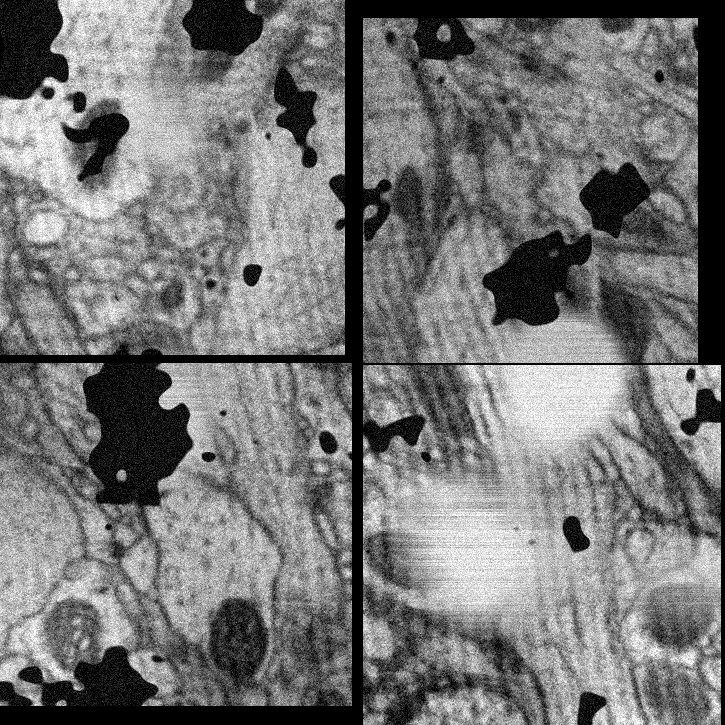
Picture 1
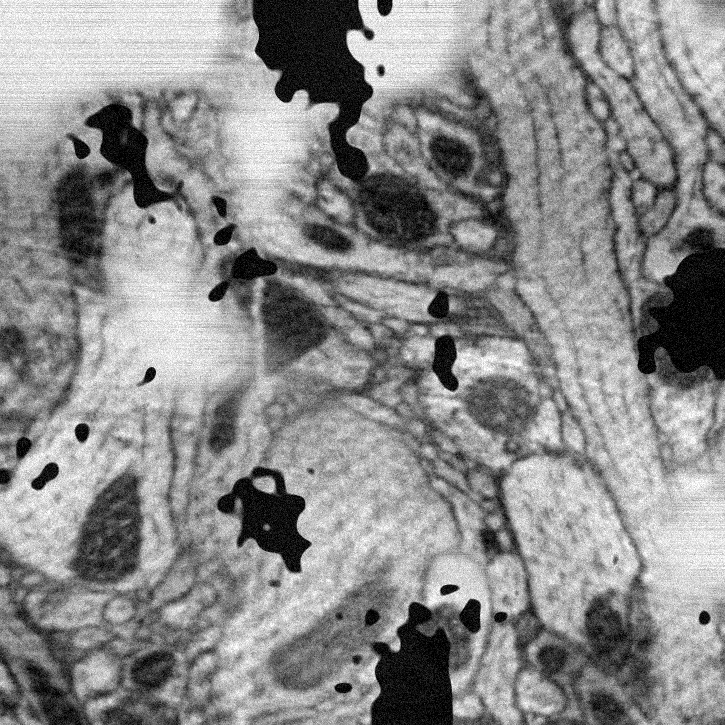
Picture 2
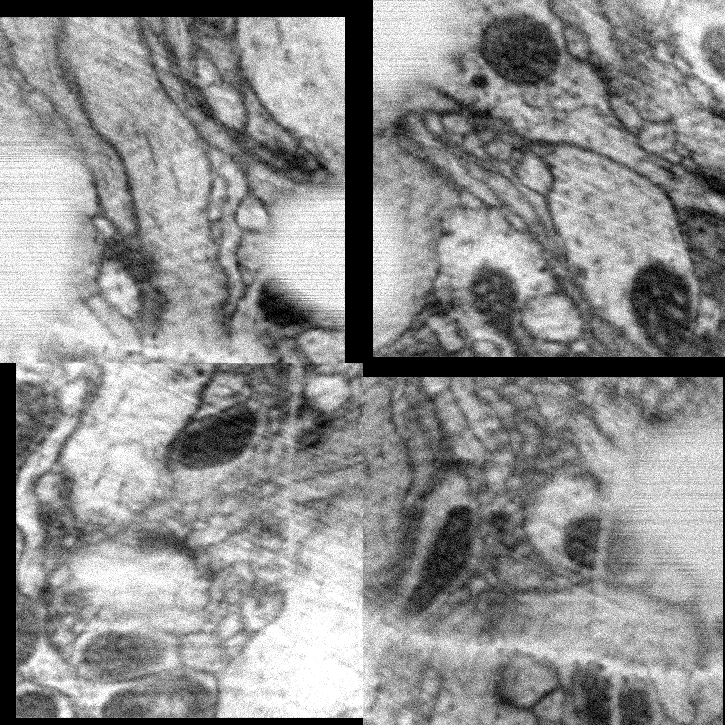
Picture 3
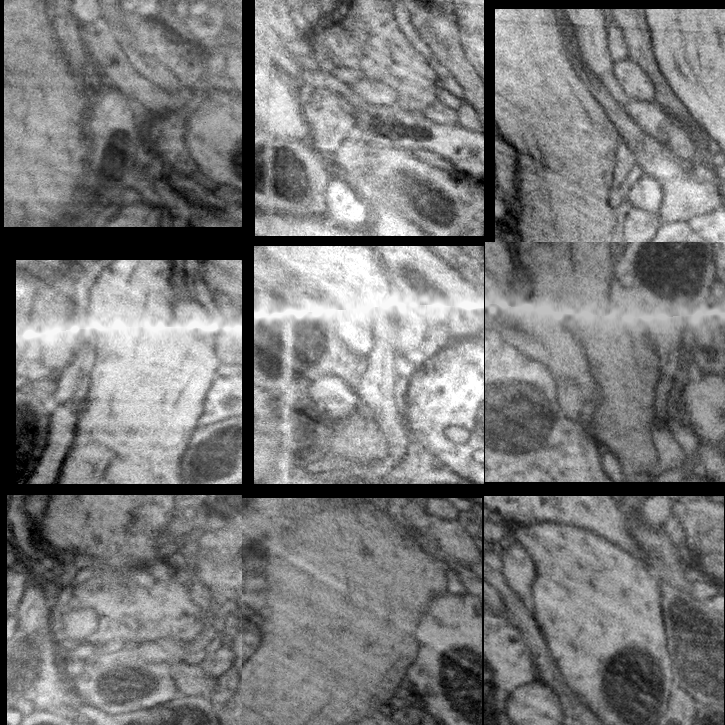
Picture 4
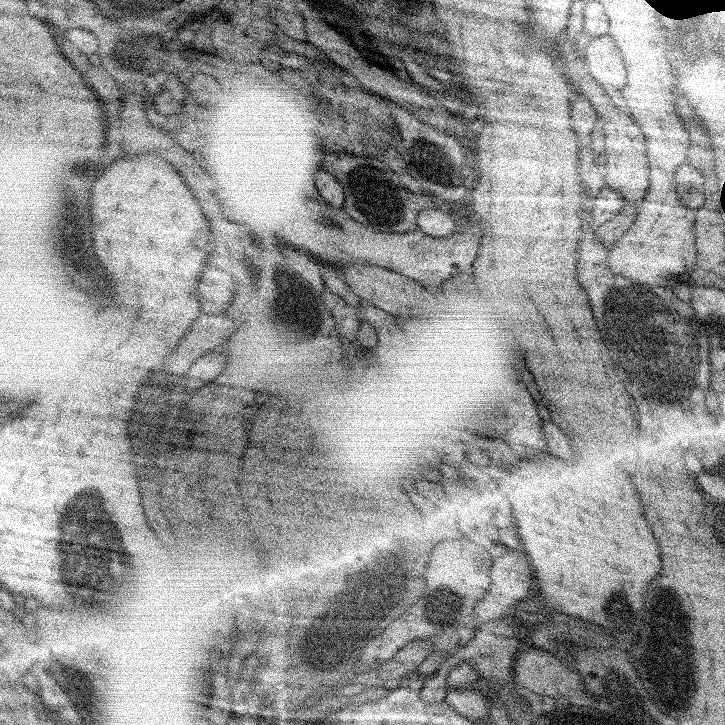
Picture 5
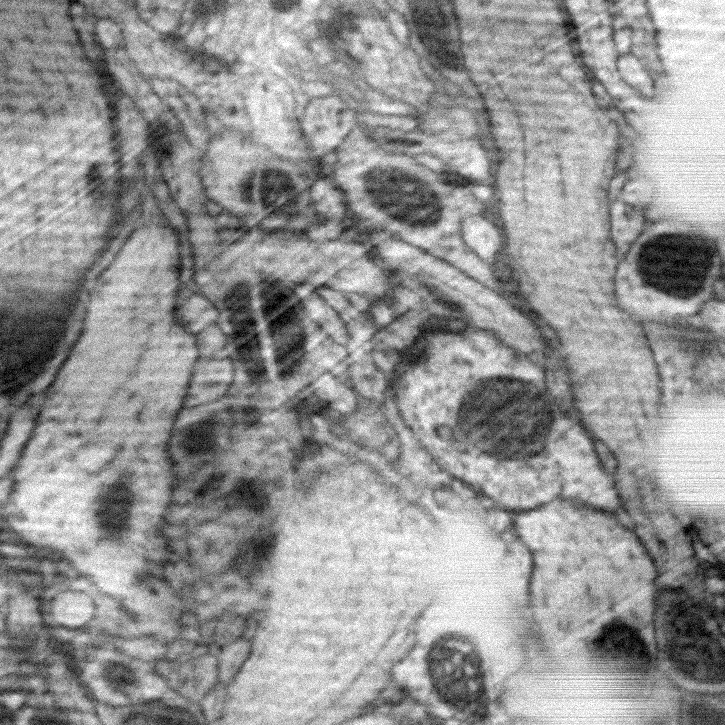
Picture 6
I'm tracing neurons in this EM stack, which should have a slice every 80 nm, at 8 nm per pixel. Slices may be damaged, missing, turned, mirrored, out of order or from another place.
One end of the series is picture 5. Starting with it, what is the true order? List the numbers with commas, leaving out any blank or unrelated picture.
5, 2, 1, 6, 4, 3

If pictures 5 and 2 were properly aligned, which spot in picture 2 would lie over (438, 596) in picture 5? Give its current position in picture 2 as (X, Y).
(438, 616)

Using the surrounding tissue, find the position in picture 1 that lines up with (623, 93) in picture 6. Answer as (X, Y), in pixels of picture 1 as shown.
(619, 445)

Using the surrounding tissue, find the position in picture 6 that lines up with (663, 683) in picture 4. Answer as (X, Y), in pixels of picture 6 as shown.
(648, 671)

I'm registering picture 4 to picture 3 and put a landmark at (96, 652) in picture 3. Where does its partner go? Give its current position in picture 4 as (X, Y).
(105, 681)

